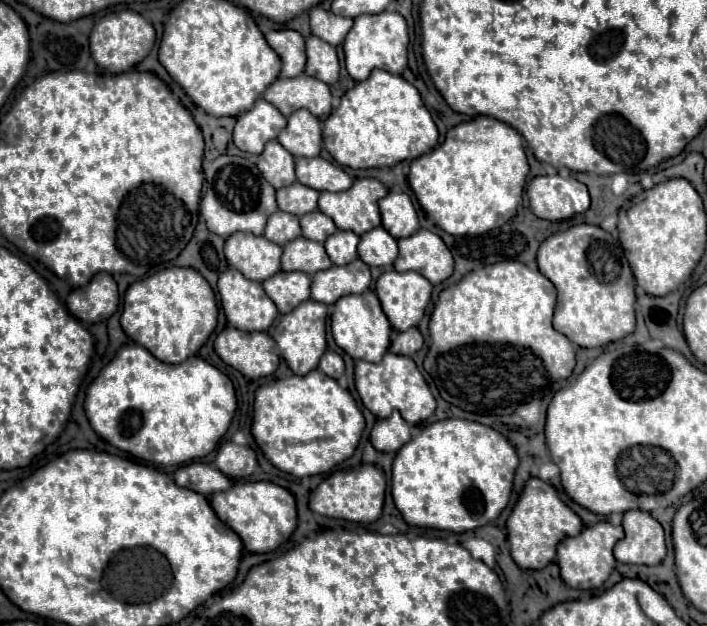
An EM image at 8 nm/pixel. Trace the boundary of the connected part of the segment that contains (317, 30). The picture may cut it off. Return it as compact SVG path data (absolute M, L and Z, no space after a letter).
M314 7L310 11L310 29L312 29L312 33L316 37L324 39L326 43L334 45L334 47L338 47L344 41L346 33L352 29L352 23L354 23L352 19L338 17L338 15L334 15L334 13L330 13L322 7Z

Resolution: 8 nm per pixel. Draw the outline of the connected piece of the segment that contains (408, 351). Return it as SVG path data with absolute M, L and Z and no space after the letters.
M412 327L408 331L396 333L396 337L392 339L390 351L398 353L398 355L414 355L418 349L422 349L424 345L424 337L420 333L418 327Z

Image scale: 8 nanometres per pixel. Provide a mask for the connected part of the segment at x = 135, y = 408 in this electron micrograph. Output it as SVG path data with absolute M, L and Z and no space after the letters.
M130 343L116 353L114 361L108 363L108 367L104 367L92 381L84 401L86 417L102 439L134 457L152 461L156 465L182 465L192 459L206 457L216 449L218 441L228 431L236 407L238 403L232 381L202 357L190 357L184 363L168 365L158 361L148 349L142 349L142 345L136 343Z

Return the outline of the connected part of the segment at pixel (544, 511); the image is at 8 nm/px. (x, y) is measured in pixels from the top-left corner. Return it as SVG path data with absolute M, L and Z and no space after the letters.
M534 477L526 483L522 497L518 499L516 507L512 509L506 521L506 527L512 559L522 569L544 569L556 559L556 545L562 539L580 533L582 519L558 497L556 489L550 483Z

